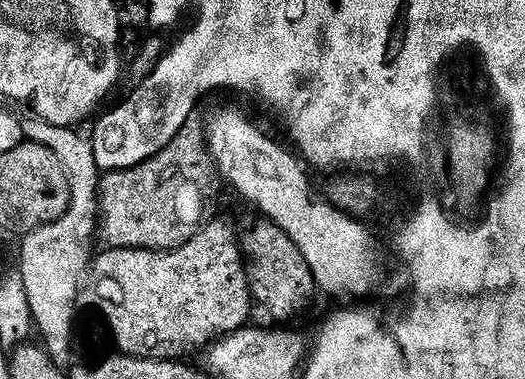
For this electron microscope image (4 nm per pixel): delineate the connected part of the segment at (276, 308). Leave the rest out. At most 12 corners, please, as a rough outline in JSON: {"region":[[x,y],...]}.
{"region":[[259,219],[240,236],[252,300],[285,325],[318,287],[293,239]]}

